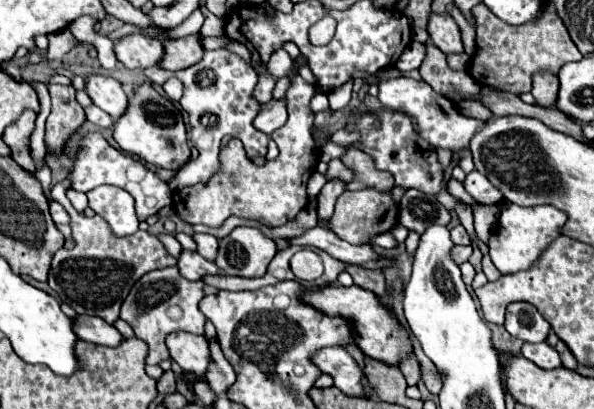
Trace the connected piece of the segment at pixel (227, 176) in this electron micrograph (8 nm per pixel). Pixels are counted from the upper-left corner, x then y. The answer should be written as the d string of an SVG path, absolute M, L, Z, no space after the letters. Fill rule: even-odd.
M283 49L273 53L273 57L269 59L269 71L277 79L291 79L291 87L285 95L289 119L281 129L273 131L273 141L279 147L279 155L273 161L265 161L265 165L257 167L253 161L247 159L241 141L231 139L227 145L221 147L219 171L207 183L197 183L173 191L173 209L181 221L189 225L221 227L227 217L237 215L243 219L267 221L271 223L271 227L279 227L291 221L307 205L307 181L315 171L315 163L319 161L319 151L311 135L313 113L309 111L309 101L315 95L315 87L303 81L303 77L293 71L293 61Z

